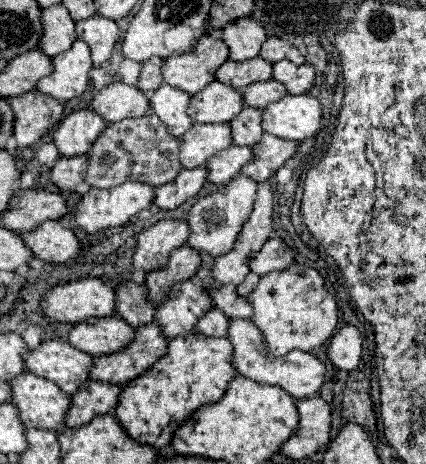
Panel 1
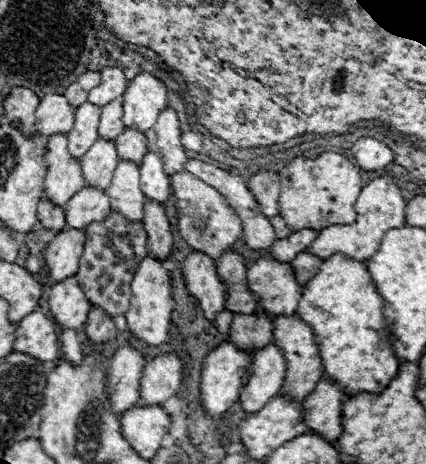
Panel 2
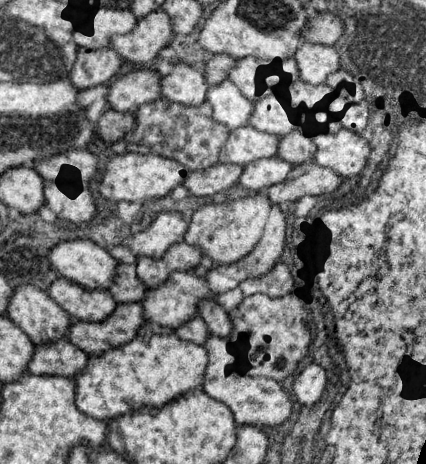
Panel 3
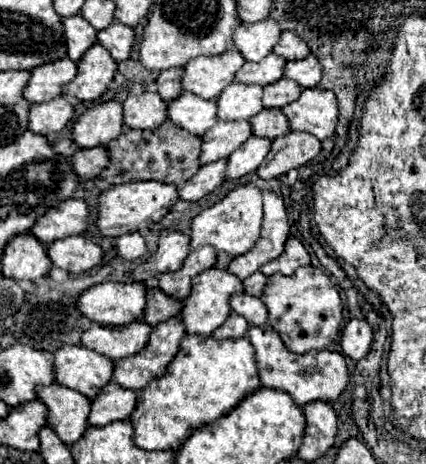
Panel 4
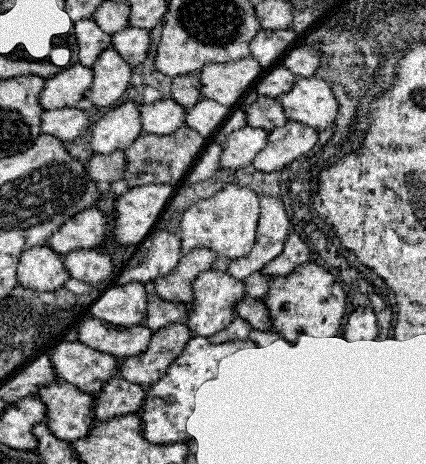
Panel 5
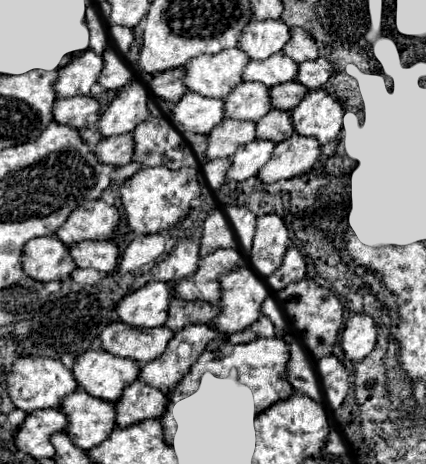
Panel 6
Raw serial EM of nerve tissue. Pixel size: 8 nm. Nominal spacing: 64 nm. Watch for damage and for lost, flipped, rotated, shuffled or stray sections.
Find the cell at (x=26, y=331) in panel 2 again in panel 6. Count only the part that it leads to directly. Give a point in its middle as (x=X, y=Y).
(x=75, y=112)

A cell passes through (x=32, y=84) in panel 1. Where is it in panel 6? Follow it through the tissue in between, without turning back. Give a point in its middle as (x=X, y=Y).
(x=75, y=79)

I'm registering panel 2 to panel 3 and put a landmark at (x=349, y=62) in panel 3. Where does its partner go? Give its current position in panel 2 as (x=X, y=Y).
(x=60, y=79)

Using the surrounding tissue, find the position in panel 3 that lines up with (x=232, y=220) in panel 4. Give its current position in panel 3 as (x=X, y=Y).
(x=233, y=230)

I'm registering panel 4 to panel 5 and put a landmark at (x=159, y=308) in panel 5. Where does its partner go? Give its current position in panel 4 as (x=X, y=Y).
(x=165, y=305)

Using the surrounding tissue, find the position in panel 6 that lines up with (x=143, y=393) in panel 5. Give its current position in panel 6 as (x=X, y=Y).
(x=157, y=396)

